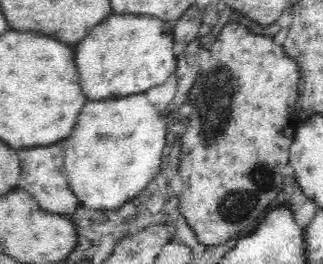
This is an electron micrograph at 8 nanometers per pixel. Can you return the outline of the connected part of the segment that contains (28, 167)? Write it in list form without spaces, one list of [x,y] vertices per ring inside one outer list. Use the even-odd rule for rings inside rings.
[[[52,144],[54,148],[30,148],[30,150],[18,150],[18,157],[22,160],[22,168],[17,182],[17,189],[28,192],[45,211],[64,215],[72,214],[81,204],[78,198],[74,196],[74,192],[70,190],[68,182],[66,182],[66,174],[64,174],[64,166],[62,166],[62,158],[64,158],[64,148],[56,148],[56,144]]]

